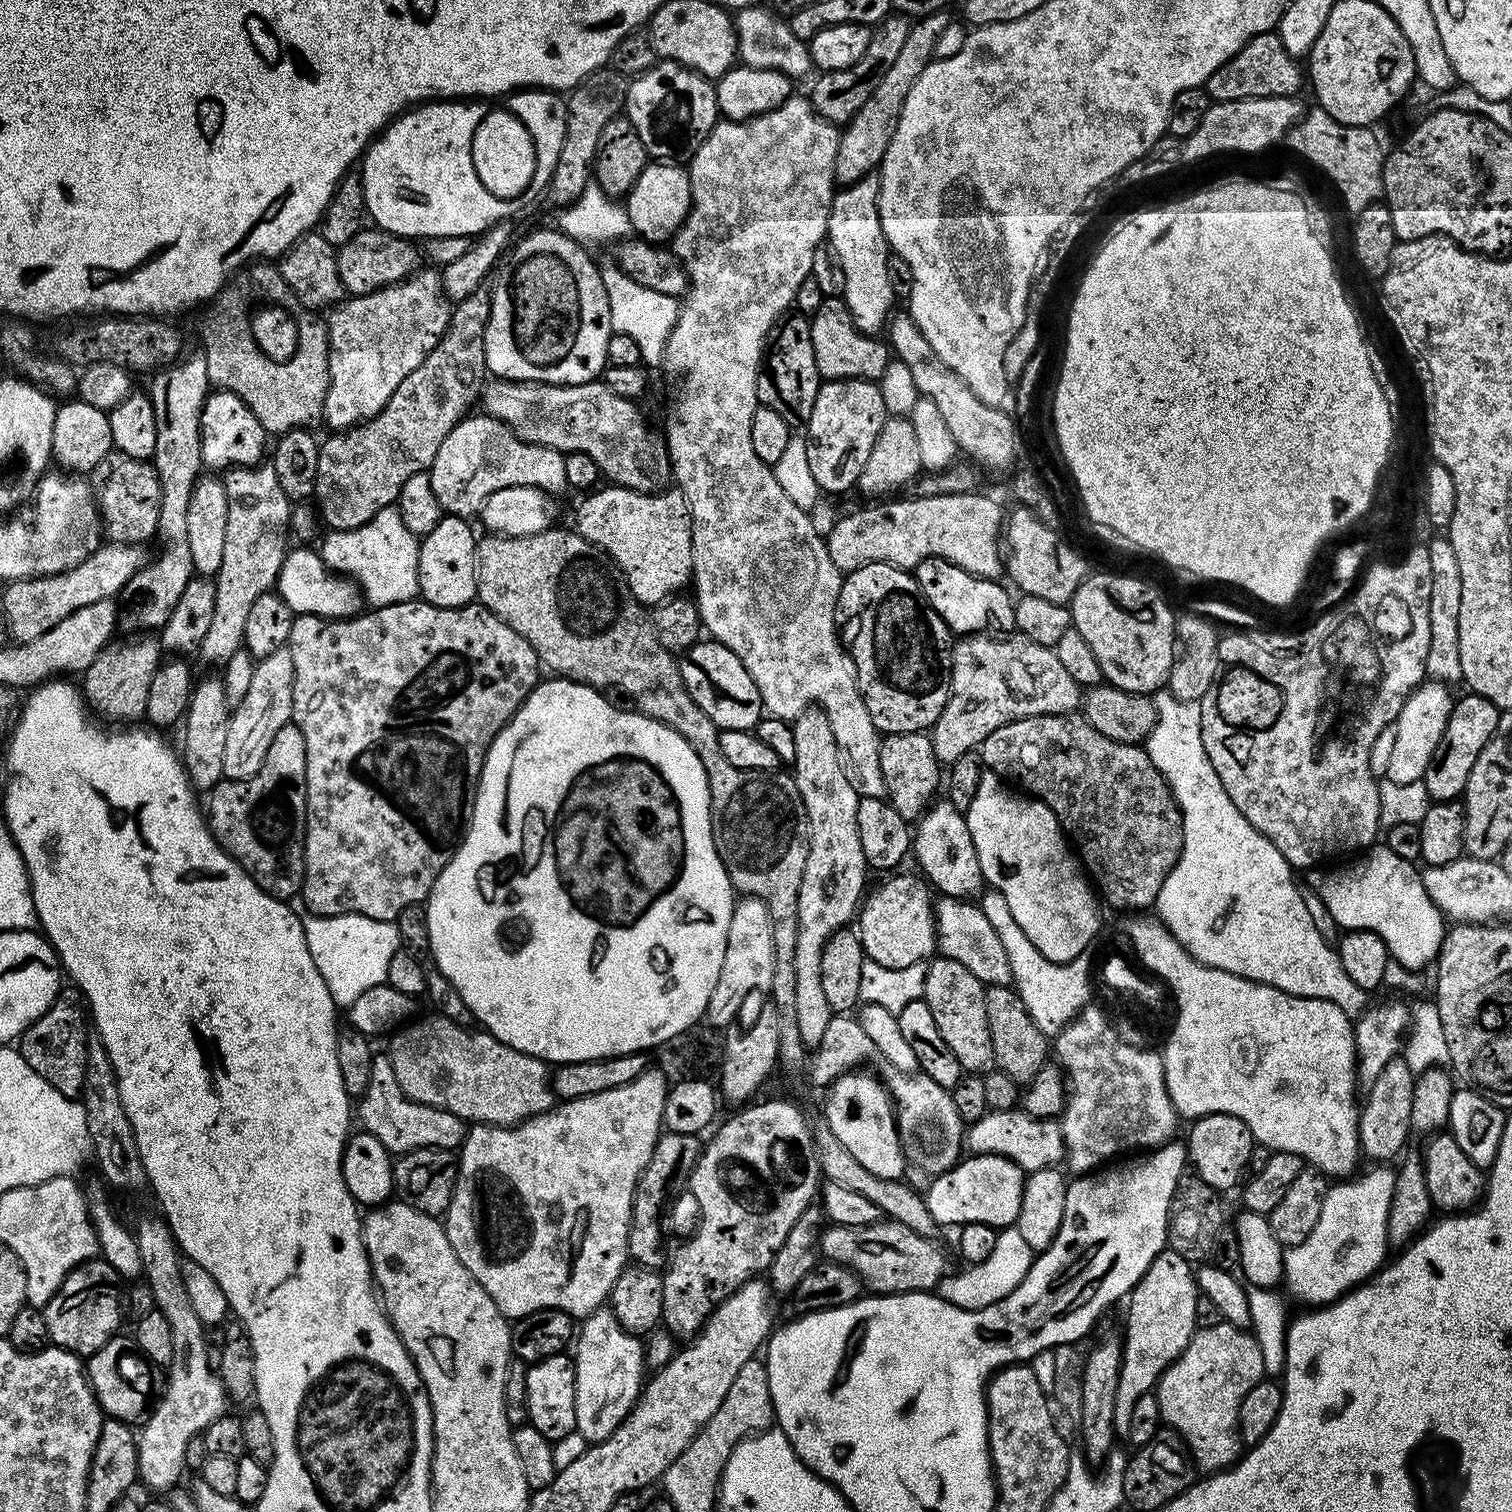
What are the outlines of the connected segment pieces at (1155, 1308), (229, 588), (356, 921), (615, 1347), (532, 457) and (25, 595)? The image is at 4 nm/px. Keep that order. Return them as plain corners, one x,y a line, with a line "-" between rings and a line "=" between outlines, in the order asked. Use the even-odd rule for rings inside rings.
1165,1250
1150,1262
1146,1274
1132,1288
1127,1297
1128,1321
1122,1331
1124,1361
1116,1391
1114,1406
1114,1430
1117,1437
1127,1437
1130,1430
1130,1414
1134,1414
1134,1402
1142,1394
1153,1391
1160,1383
1160,1375
1180,1357
1182,1350
1196,1333
1196,1307
1200,1293
1196,1287
1193,1261
1182,1254
=
264,462
255,468
234,468
223,477
228,509
226,510
226,543
222,549
222,566
216,572
214,583
214,618
210,621
210,630
206,630
206,638
202,638
198,649
208,664
222,666
236,651
244,647
244,631
246,618
253,603
262,594
273,591
276,579
284,565
284,557
290,551
290,525
292,523
293,501
286,498
282,486
278,484
278,474
271,463
=
305,911
300,921
306,934
310,958
314,958
314,966
318,966
318,974
322,974
337,1005
355,1005
366,990
387,981
390,958
394,958
402,944
395,923
358,914
316,916
310,911
=
611,1307
597,1308
596,1311
583,1317
581,1324
584,1325
581,1328
579,1325
572,1348
575,1362
575,1433
588,1440
587,1443
593,1444
612,1436
614,1430
629,1415
636,1401
639,1400
644,1385
642,1374
646,1372
646,1350
639,1337
625,1331
=
469,414
457,422
454,430
442,438
438,454
428,477
445,513
472,518
478,512
476,492
487,494
503,488
512,488
515,484
527,488
539,488
545,494
565,491
566,482
565,453
547,448
544,444
527,444
513,434
512,429
501,420
495,420
487,414
=
107,543
101,546
78,566
52,576
33,576
27,580
13,580
4,592
4,616
11,639
17,644
30,642
58,625
74,611
99,602
113,599
123,593
130,577
145,563
145,549
130,544

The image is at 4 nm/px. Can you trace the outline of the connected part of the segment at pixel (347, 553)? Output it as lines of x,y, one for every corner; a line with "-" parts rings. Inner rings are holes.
396,506
379,510
374,518
357,529
329,531
324,541
318,544
320,559
325,568
360,585
360,591
372,606
397,604
417,599
419,537
402,522
400,509

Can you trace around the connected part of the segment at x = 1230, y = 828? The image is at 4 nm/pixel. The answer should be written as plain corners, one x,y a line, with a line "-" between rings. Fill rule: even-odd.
1167,690
1161,691
1155,697
1155,702
1156,725
1151,734
1148,735
1146,751
1148,757
1154,762
1154,766
1158,766
1158,770
1172,788
1176,804
1179,806
1180,813
1184,819
1184,849
1174,866
1174,870
1170,870
1166,882
1162,882
1162,890
1158,890
1158,898
1154,905
1155,915
1158,917
1160,923
1170,930
1170,934
1174,939
1199,964
1205,964
1207,968
1217,968
1223,972
1229,972
1235,976
1253,980
1256,984
1274,986
1291,996
1329,1000
1330,1002
1334,1002
1334,1006
1342,1009
1349,1018
1359,1017
1360,1013
1369,1007
1369,993
1364,992
1362,986
1358,986
1347,976
1346,970
1342,970
1339,951
1329,941
1324,940
1322,934
1318,934
1318,930
1310,918
1310,910
1306,910
1306,902
1302,902
1301,885
1299,883
1295,884
1292,881
1292,875
1294,875
1292,865
1286,862
1286,858
1282,858
1278,846
1274,846
1274,842
1270,842
1258,830
1254,830
1254,826
1250,826
1250,822
1246,822
1246,818
1242,818
1242,810
1238,810
1238,806
1234,806
1234,802
1230,802
1230,794
1226,794
1226,786
1222,786
1222,778
1218,778
1214,766
1210,766
1210,758
1206,758
1206,746
1202,746
1202,718
1200,717
1199,703
1195,700
1179,700
1177,696
1172,695

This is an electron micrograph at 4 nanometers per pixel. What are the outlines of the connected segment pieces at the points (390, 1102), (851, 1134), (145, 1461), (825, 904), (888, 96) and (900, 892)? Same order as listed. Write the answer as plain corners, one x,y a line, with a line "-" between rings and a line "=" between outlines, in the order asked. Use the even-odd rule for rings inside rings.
373,1055
370,1066
370,1082
366,1086
364,1095
359,1097
360,1125
382,1146
386,1146
389,1153
403,1154
413,1152
415,1148
443,1148
459,1149
464,1143
466,1122
454,1114
441,1108
431,1108
425,1104
416,1104
398,1086
398,1078
394,1078
392,1063
387,1055
=
864,1070
845,1072
827,1089
828,1101
824,1104
823,1119
830,1130
838,1137
838,1142
858,1158
870,1174
878,1174
878,1178
899,1180
905,1174
906,1161
904,1147
900,1145
900,1129
896,1123
896,1109
887,1087
880,1084
=
163,1218
140,1220
134,1227
134,1235
138,1242
143,1279
154,1294
155,1309
166,1318
174,1349
174,1358
170,1358
166,1365
164,1394
138,1432
138,1476
148,1488
172,1490
179,1485
176,1483
180,1475
185,1475
185,1451
190,1438
203,1434
214,1418
225,1415
229,1411
230,1400
225,1393
224,1383
214,1371
213,1361
212,1364
208,1361
208,1344
204,1341
206,1326
198,1318
190,1297
186,1295
186,1286
182,1286
182,1253
176,1247
172,1231
168,1229
168,1221
=
806,708
797,720
791,721
794,730
794,775
802,794
808,815
810,850
806,870
802,873
802,886
798,890
796,917
798,918
798,947
794,950
796,967
796,1008
798,1031
805,1046
822,1042
826,1026
834,1015
826,993
822,990
822,950
839,928
857,915
864,892
866,865
862,842
858,842
858,802
854,786
844,773
840,748
830,730
830,718
823,708
=
941,10
912,20
912,29
910,34
906,34
906,42
902,45
898,58
891,64
890,70
886,70
882,82
874,86
874,94
866,98
862,110
858,110
858,114
854,114
854,118
843,125
838,142
838,158
834,158
837,185
853,184
879,169
886,154
886,146
890,146
890,138
894,138
894,130
898,126
906,94
910,94
910,86
918,82
918,74
922,74
922,70
926,70
926,66
932,63
937,55
936,47
939,46
940,39
948,32
948,14
=
895,876
888,878
893,880
886,881
872,897
869,895
858,912
858,935
865,957
888,968
914,966
937,951
934,896
929,885
920,878

